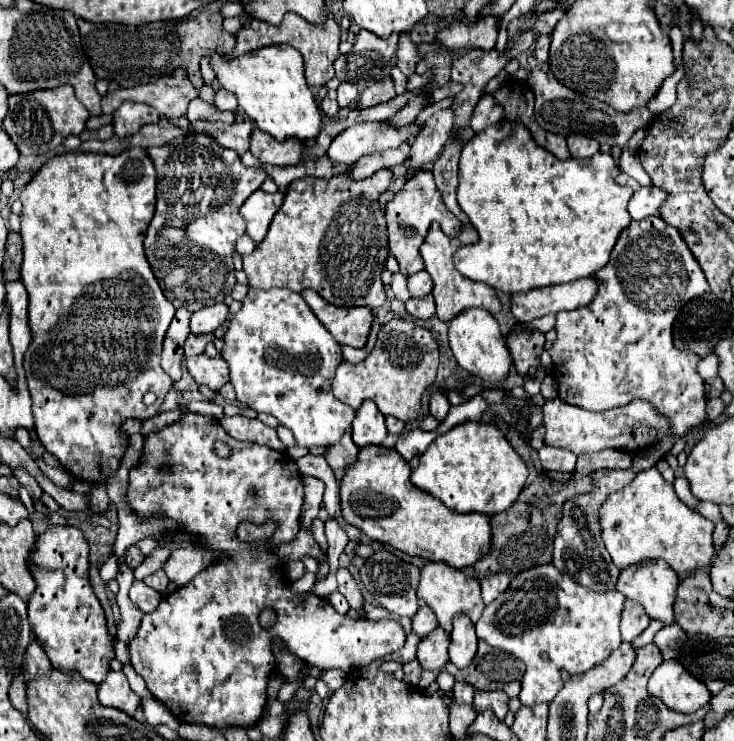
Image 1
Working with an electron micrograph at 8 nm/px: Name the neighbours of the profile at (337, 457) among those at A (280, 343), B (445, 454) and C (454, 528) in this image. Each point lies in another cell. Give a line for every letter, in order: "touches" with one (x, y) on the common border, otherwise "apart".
A: touches (338, 439)
B: apart
C: touches (355, 460)

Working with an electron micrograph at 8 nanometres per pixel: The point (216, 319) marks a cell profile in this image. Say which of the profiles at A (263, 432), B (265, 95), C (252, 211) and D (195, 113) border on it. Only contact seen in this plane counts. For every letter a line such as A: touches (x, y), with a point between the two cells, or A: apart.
A: apart
B: apart
C: apart
D: apart

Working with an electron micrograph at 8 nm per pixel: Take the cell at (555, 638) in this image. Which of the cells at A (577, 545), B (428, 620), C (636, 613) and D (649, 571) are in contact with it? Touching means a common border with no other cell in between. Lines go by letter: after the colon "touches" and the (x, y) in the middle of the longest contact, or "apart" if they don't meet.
A: touches (578, 582)
B: apart
C: touches (620, 621)
D: touches (621, 593)

